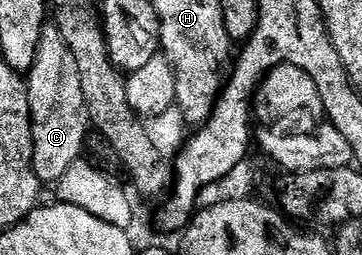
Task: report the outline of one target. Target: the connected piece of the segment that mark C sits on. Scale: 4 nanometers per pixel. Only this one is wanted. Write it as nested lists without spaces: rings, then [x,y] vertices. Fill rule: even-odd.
[[[53,24],[44,25],[40,33],[39,47],[32,68],[25,74],[27,95],[31,105],[31,127],[33,128],[33,172],[37,172],[40,183],[54,184],[73,168],[73,164],[84,157],[83,142],[92,129],[91,117],[85,108],[85,92],[81,92],[81,72],[77,72],[77,60],[69,52],[69,44]]]

